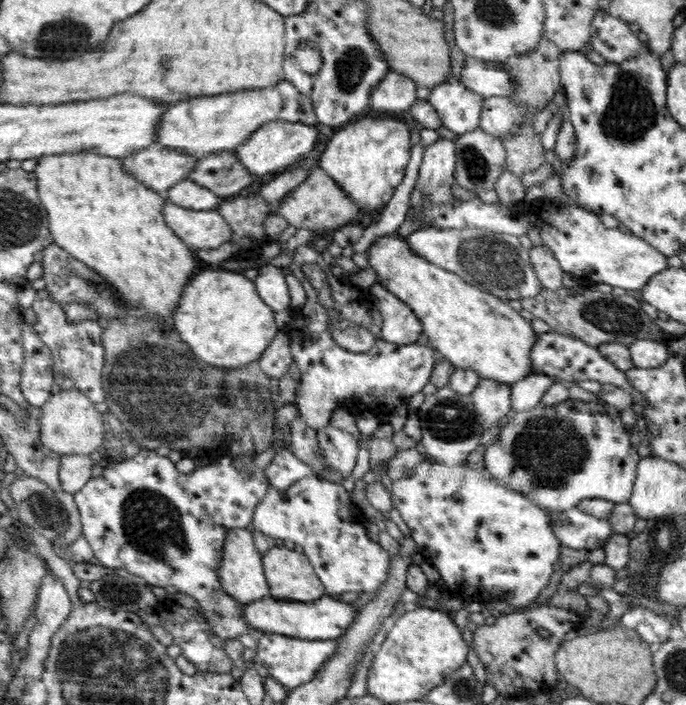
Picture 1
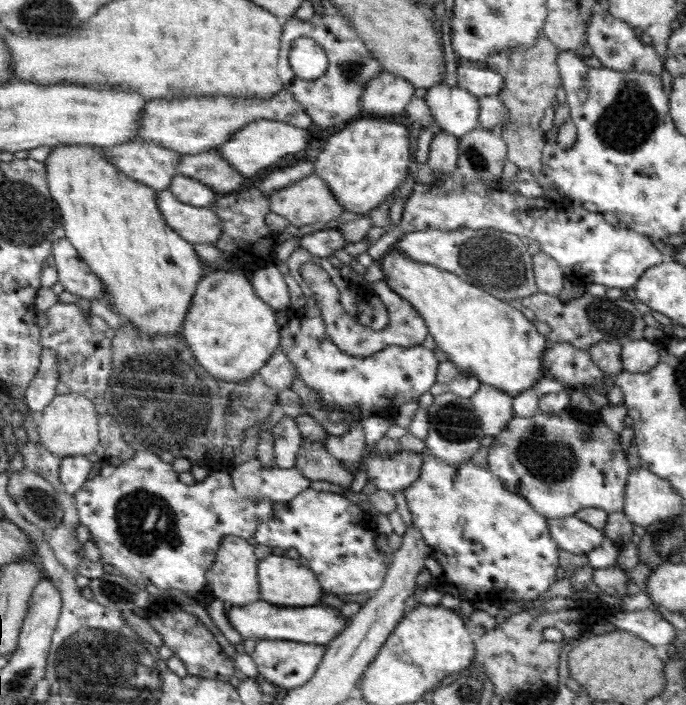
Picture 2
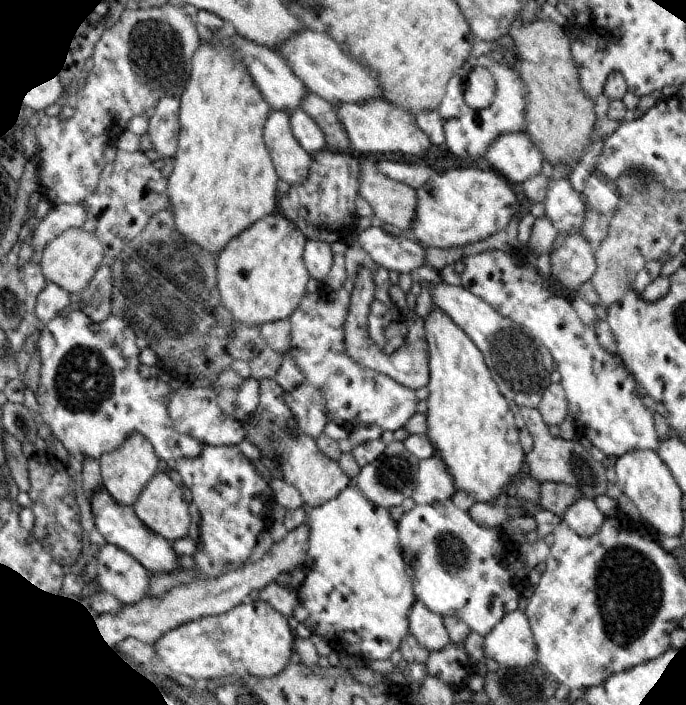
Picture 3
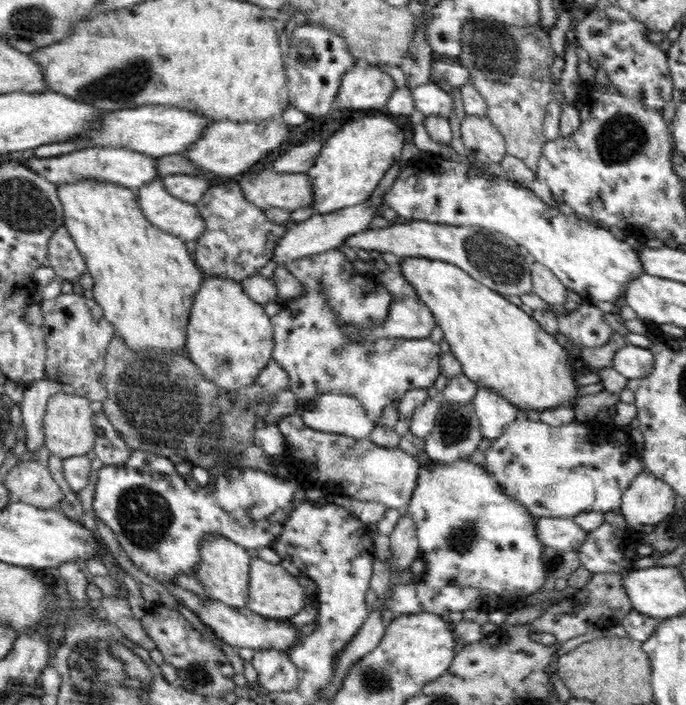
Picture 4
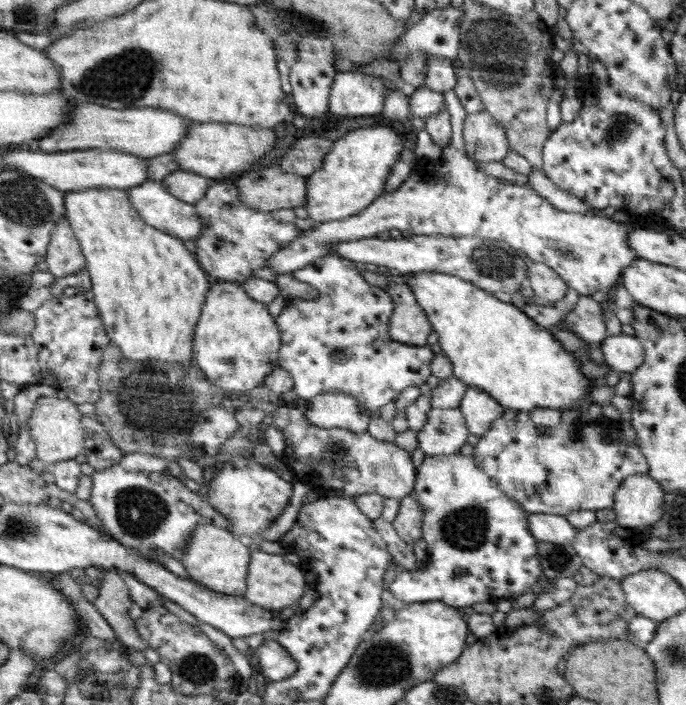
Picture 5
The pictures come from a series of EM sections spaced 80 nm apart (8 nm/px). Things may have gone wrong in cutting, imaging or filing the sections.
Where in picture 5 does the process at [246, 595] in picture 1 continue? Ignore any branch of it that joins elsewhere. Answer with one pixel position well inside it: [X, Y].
[215, 557]

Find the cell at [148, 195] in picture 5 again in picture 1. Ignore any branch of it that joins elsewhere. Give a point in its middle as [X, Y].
[204, 229]

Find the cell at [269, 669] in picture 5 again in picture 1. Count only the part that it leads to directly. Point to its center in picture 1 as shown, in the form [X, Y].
[292, 662]

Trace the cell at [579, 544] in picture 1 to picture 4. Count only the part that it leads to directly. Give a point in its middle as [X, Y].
[563, 533]

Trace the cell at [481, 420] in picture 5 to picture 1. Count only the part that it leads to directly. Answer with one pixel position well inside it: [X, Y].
[492, 398]

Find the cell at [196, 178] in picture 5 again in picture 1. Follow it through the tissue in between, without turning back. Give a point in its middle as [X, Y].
[186, 195]

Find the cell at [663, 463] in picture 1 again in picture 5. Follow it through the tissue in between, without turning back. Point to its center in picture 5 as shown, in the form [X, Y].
[640, 501]

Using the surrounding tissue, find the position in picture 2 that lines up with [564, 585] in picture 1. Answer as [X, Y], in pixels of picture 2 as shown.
[569, 587]

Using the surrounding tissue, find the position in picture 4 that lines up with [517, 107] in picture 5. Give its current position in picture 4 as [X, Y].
[515, 109]

